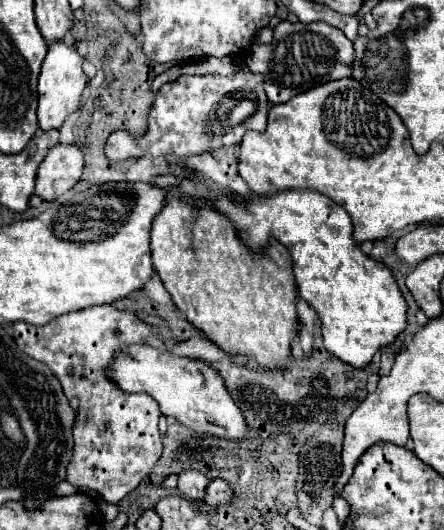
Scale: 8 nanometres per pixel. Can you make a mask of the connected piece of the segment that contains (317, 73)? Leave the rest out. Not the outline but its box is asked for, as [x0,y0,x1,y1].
[247,20,355,104]

